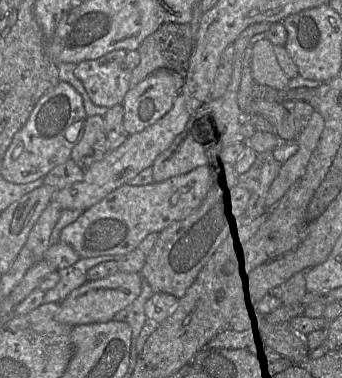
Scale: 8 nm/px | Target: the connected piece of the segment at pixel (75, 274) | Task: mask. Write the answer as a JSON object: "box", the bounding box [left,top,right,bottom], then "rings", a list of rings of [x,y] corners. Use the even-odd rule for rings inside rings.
{"box":[43,255,117,303],"rings":[[[102,255],[96,257],[80,258],[71,266],[58,270],[60,274],[59,282],[48,291],[45,291],[43,303],[60,303],[74,289],[88,281],[87,272],[99,263],[117,260],[114,255]]]}

